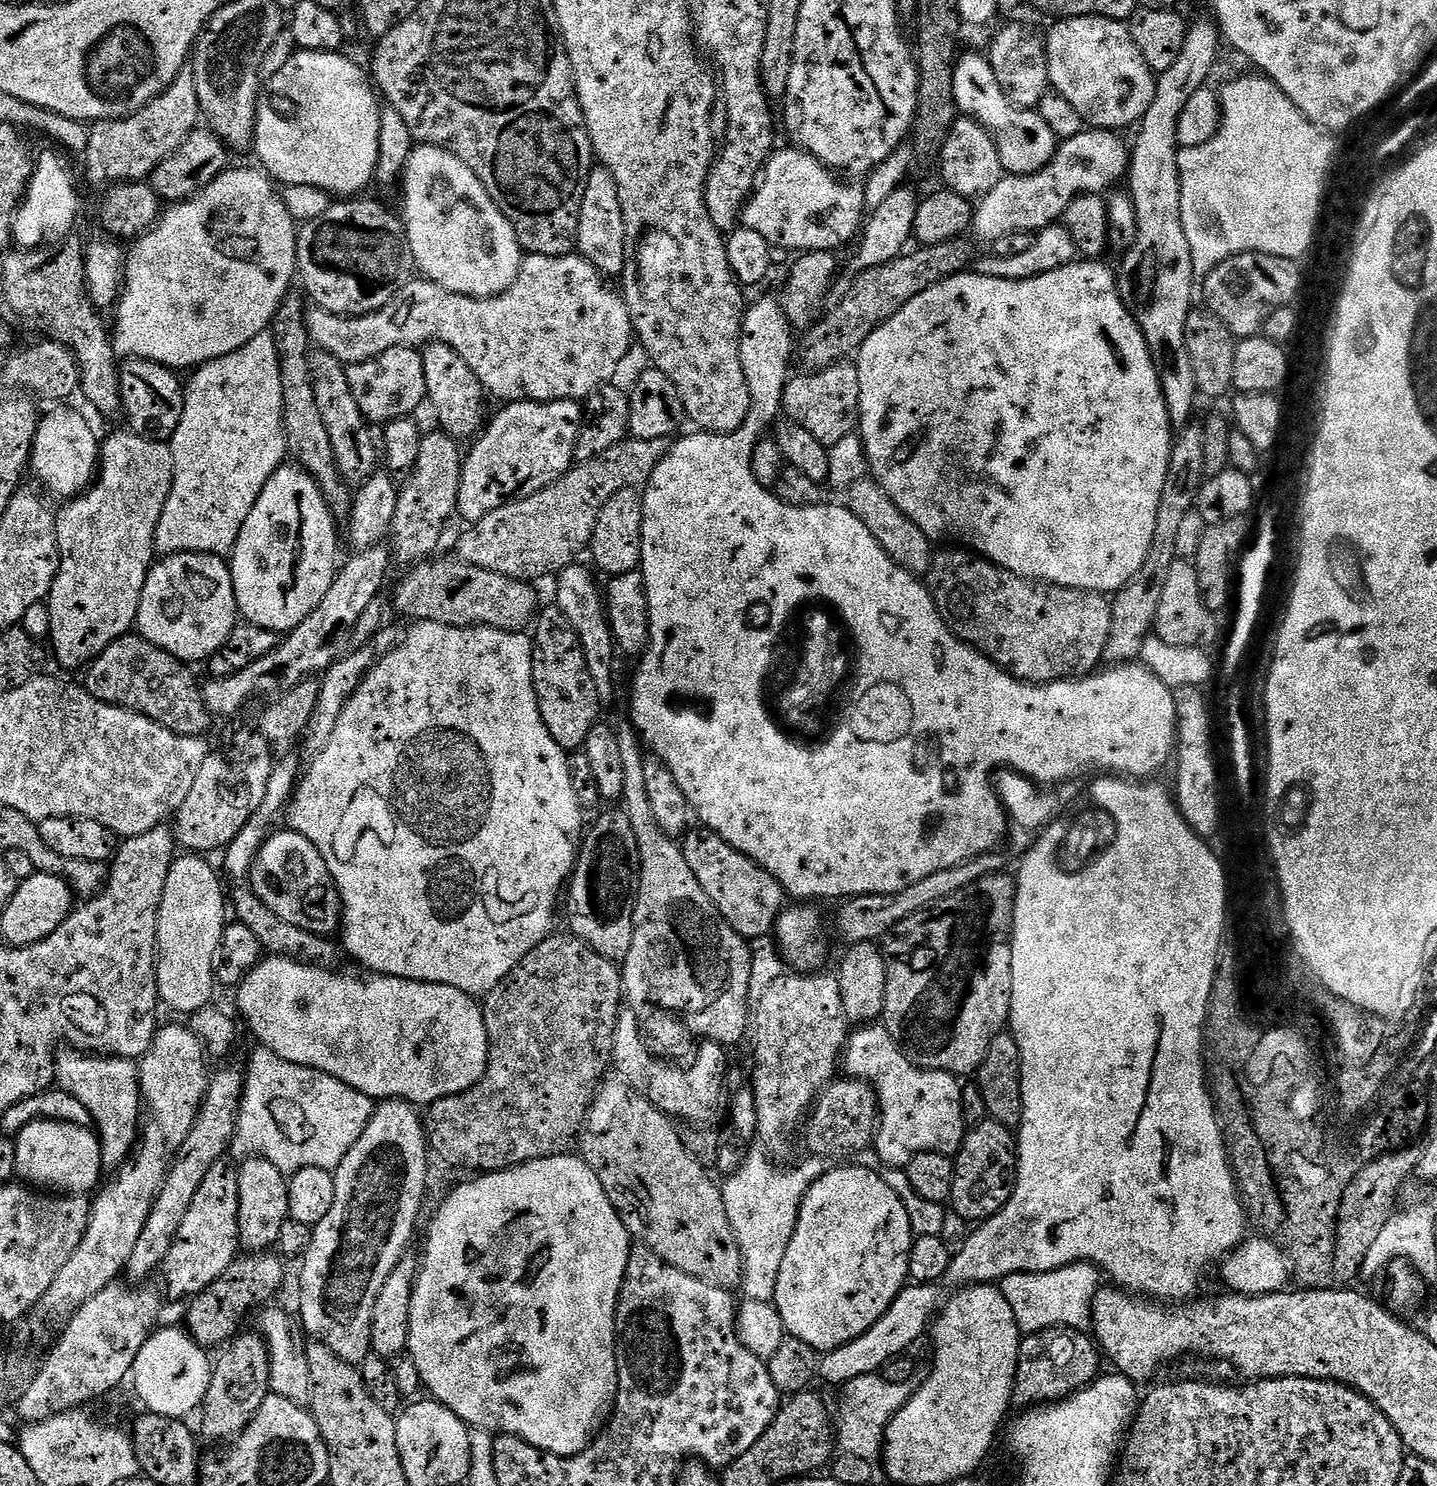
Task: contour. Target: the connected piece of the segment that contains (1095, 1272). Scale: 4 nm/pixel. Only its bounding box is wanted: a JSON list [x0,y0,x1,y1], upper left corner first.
[999,1264,1102,1333]

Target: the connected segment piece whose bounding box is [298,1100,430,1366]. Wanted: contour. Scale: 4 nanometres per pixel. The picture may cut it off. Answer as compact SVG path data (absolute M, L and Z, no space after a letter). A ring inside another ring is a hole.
M386 1100L375 1105L362 1138L358 1138L358 1142L354 1142L354 1146L350 1146L350 1150L334 1170L336 1189L334 1190L334 1204L330 1212L310 1232L312 1233L312 1241L309 1242L308 1253L304 1256L304 1269L300 1272L300 1316L298 1315L298 1320L303 1331L313 1341L325 1344L327 1348L334 1350L334 1354L338 1354L338 1358L342 1358L348 1364L363 1365L368 1353L372 1351L374 1302L378 1302L378 1294L382 1290L382 1286L386 1286L386 1278L390 1278L394 1266L398 1266L398 1262L404 1259L409 1251L408 1243L411 1242L412 1235L416 1232L416 1219L419 1218L420 1207L424 1204L424 1191L428 1188L428 1152L430 1145L426 1139L425 1121L422 1119L421 1113L419 1116L416 1112L419 1111L406 1100Z

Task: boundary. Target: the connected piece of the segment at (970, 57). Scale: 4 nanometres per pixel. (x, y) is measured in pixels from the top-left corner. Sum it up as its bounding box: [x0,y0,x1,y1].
[954,51,1058,175]

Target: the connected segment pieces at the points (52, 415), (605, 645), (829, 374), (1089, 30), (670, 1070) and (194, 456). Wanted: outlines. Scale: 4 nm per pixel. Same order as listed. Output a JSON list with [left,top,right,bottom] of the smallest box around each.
[[30,406,102,498],[554,563,616,708],[783,362,862,446],[1046,16,1156,130],[612,1008,728,1124],[156,331,290,557]]

